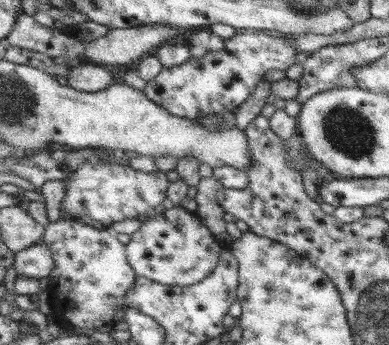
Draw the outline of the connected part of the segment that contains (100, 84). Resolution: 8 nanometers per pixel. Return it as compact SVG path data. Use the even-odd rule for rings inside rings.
M101 64L74 65L67 79L74 89L86 92L108 89L115 82L114 75Z

